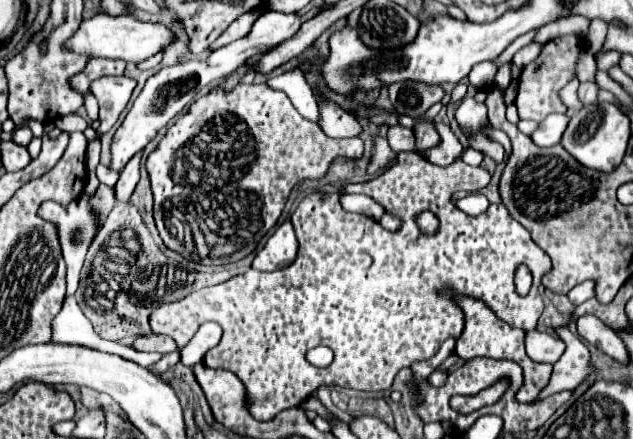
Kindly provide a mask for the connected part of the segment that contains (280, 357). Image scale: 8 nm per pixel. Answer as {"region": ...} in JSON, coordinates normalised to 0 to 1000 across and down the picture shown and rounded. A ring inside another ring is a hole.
{"region":[[[630,346],[627,360],[624,360],[624,369],[621,369],[602,401],[596,401],[596,405],[589,405],[589,410],[583,410],[583,415],[558,419],[558,424],[539,424],[536,437],[526,437],[526,442],[494,437],[494,442],[488,442],[488,446],[479,451],[479,460],[472,465],[471,474],[458,494],[469,547],[472,547],[472,574],[469,574],[469,588],[466,588],[466,597],[463,597],[460,606],[453,606],[453,610],[447,610],[447,615],[434,615],[434,620],[409,620],[409,615],[400,615],[400,610],[397,610],[397,615],[390,615],[387,624],[378,624],[378,629],[371,629],[371,633],[365,633],[365,638],[359,638],[359,642],[352,642],[352,647],[346,647],[346,651],[311,661],[311,665],[292,674],[292,679],[283,683],[283,688],[273,688],[273,692],[254,692],[254,697],[248,697],[248,702],[242,706],[242,715],[239,715],[239,724],[235,724],[239,752],[242,752],[245,761],[270,765],[270,770],[280,779],[280,793],[289,793],[289,784],[295,784],[295,779],[302,774],[302,765],[311,756],[314,738],[321,738],[321,733],[327,733],[327,729],[346,733],[349,747],[352,747],[352,770],[349,770],[349,779],[327,806],[327,815],[324,815],[321,825],[324,825],[324,834],[330,834],[330,838],[346,834],[346,838],[362,843],[362,847],[368,847],[371,856],[378,856],[378,866],[381,866],[384,879],[387,879],[390,934],[397,938],[397,948],[400,948],[403,957],[431,957],[441,938],[447,938],[447,934],[453,934],[453,929],[476,925],[507,875],[539,879],[539,884],[558,884],[558,888],[611,888],[611,884],[618,879],[624,852],[627,852],[633,838],[649,834],[652,820],[681,815],[706,770],[725,770],[725,765],[728,765],[731,743],[735,743],[735,724],[731,724],[731,706],[728,706],[725,692],[719,688],[719,674],[744,674],[744,679],[763,683],[763,688],[782,711],[782,720],[791,724],[795,733],[801,733],[804,743],[814,743],[814,747],[823,747],[823,752],[839,752],[839,747],[848,743],[848,729],[852,729],[852,720],[855,720],[855,711],[858,711],[858,683],[855,683],[848,656],[852,656],[852,647],[855,647],[858,624],[864,624],[864,615],[870,615],[870,592],[867,592],[867,583],[839,547],[836,528],[833,528],[823,510],[817,510],[817,501],[807,497],[807,487],[801,483],[798,465],[776,465],[763,487],[742,494],[736,490],[735,483],[728,483],[716,456],[712,456],[716,437],[722,437],[722,433],[754,437],[754,433],[766,428],[766,424],[773,419],[773,405],[776,405],[776,396],[773,396],[766,383],[744,383],[744,378],[738,378],[731,364],[719,364],[719,369],[709,374],[709,378],[690,378],[690,374],[681,374],[681,369],[678,369],[668,351],[662,351],[662,346]],[[548,437],[586,442],[615,487],[621,487],[621,492],[627,492],[627,497],[633,501],[633,519],[624,524],[624,528],[618,528],[618,524],[605,519],[599,506],[592,506],[589,497],[580,497],[580,492],[573,492],[573,487],[551,487],[551,483],[545,483],[545,478],[539,474],[539,465],[536,465],[536,446],[539,446],[539,442],[548,442]],[[665,478],[681,478],[681,483],[687,483],[687,487],[694,492],[697,519],[694,519],[690,533],[675,538],[675,533],[668,533],[668,528],[659,519],[659,510],[656,510],[656,487],[662,487]],[[820,601],[829,601],[829,606],[839,615],[839,624],[842,624],[842,651],[839,651],[836,674],[829,674],[829,679],[817,674],[814,651],[810,651],[810,624],[814,624],[814,610],[817,610]],[[498,788],[517,788],[517,793],[526,797],[529,815],[526,815],[526,825],[523,825],[517,838],[501,838],[501,834],[494,834],[494,829],[485,825],[482,806],[485,806],[491,793],[498,793]]]}

